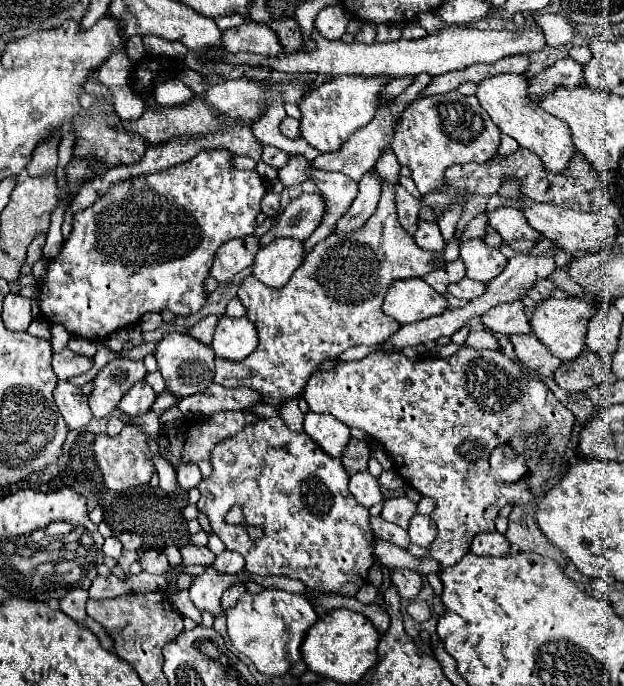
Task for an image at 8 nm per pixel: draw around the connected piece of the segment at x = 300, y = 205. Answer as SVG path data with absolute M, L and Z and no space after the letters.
M301 194L285 208L283 214L277 216L275 228L271 228L271 232L261 237L260 247L266 246L277 236L293 236L297 240L307 240L317 230L321 216L325 214L325 200L321 200L321 196Z

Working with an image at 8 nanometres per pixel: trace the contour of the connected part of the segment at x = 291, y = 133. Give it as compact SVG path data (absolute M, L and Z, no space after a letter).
M287 116L287 118L281 122L279 130L281 130L287 138L297 140L297 138L299 138L299 120L297 120L297 118L289 118L289 116Z

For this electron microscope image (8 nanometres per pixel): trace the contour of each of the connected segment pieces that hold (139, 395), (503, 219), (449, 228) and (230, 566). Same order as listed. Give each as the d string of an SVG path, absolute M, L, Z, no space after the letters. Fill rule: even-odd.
M141 380L133 384L133 388L129 388L129 392L121 398L119 408L129 416L139 416L147 412L153 406L153 402L155 402L155 392L145 380Z
M497 208L487 214L491 228L503 238L503 242L513 242L513 240L539 240L541 234L533 230L527 222L523 212L517 208Z
M459 200L459 204L455 204L439 220L439 230L441 230L441 236L443 236L445 244L449 244L455 238L455 228L457 228L457 222L459 222L459 216L461 216L461 208L463 208L463 200Z
M231 550L221 552L221 554L215 558L215 562L213 562L213 566L215 566L219 572L225 572L225 574L237 574L239 570L243 570L243 564L245 564L245 560L243 560L239 554L231 552Z

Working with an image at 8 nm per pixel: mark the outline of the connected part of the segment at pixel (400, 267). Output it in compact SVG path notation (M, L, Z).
M391 150L383 154L377 160L375 168L387 180L387 184L383 186L381 200L379 200L375 214L367 220L361 232L353 232L345 236L337 236L337 234L327 236L323 242L319 242L313 248L313 252L303 260L301 268L293 272L293 276L281 290L271 290L259 280L255 280L253 276L247 276L243 280L243 284L237 290L237 298L247 308L247 318L255 324L259 332L259 346L255 352L251 352L241 362L229 362L223 358L215 358L217 372L215 372L213 382L225 388L257 388L257 392L261 392L263 404L267 406L283 404L287 400L297 398L303 392L309 376L321 364L329 360L337 360L339 354L343 354L349 346L363 344L373 350L373 346L377 346L379 342L385 342L389 336L393 336L393 332L397 332L399 324L381 312L383 296L389 284L401 278L421 278L433 270L443 268L445 260L443 260L443 252L419 248L415 238L409 232L405 232L401 224L397 222L395 184L397 184L401 164L397 162L395 154Z

